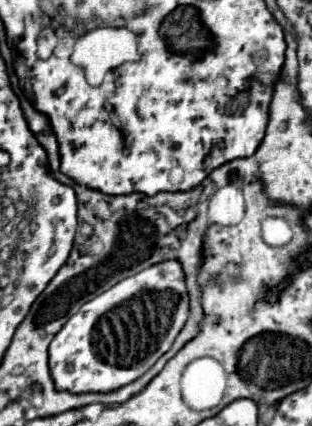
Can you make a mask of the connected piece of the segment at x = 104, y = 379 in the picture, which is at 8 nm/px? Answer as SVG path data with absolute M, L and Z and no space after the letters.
M165 260L129 276L85 302L49 344L49 372L57 390L113 392L143 376L173 344L189 314L179 262Z

